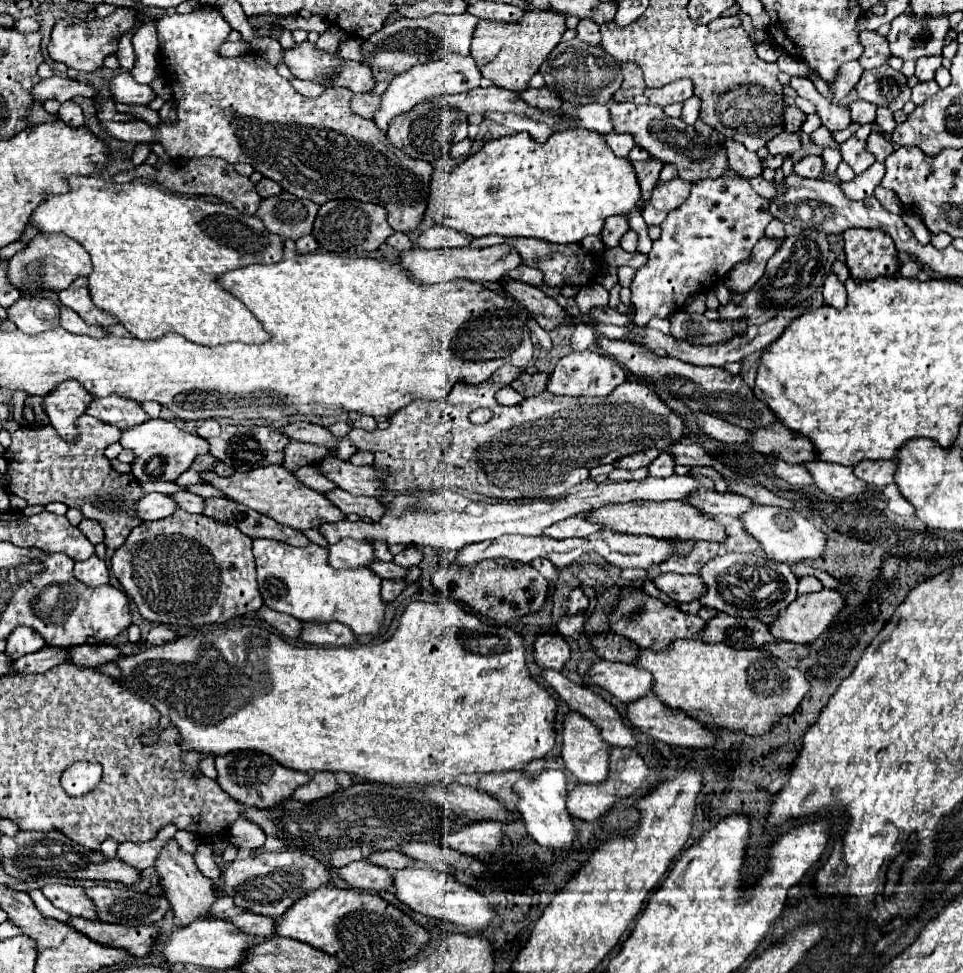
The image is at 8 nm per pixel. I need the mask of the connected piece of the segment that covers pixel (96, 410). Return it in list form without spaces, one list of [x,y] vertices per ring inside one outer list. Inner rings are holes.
[[[106,396],[106,398],[96,398],[94,404],[90,404],[90,408],[86,408],[86,414],[118,426],[120,430],[128,430],[132,426],[138,426],[146,420],[150,420],[150,416],[146,416],[146,412],[142,410],[142,406],[134,400],[122,400],[118,396]]]

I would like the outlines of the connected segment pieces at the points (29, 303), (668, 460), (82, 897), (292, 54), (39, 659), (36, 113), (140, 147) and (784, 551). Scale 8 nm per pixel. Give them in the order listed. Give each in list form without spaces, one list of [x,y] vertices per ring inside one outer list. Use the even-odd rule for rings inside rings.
[[[20,298],[8,310],[8,320],[12,320],[26,334],[40,334],[58,326],[60,308],[46,298]]]
[[[660,452],[660,456],[648,466],[648,472],[650,472],[652,476],[662,476],[662,478],[666,478],[666,476],[672,476],[672,474],[674,474],[674,466],[676,466],[674,456],[672,456],[670,452]]]
[[[48,884],[48,886],[42,888],[42,894],[56,908],[68,912],[70,916],[80,916],[80,918],[86,918],[86,920],[98,920],[98,910],[82,888],[62,886],[62,884]]]
[[[308,40],[283,50],[283,58],[296,78],[314,80],[329,87],[333,86],[330,77],[342,69],[342,61],[338,56],[318,50],[316,44]]]
[[[44,646],[42,650],[38,650],[36,654],[30,656],[22,656],[14,662],[14,674],[30,674],[30,672],[48,672],[50,668],[58,666],[58,664],[66,664],[70,662],[68,650],[64,648],[54,648],[54,646]]]
[[[32,104],[32,108],[28,110],[28,124],[34,126],[34,124],[42,124],[42,122],[52,122],[56,120],[56,116],[48,114],[40,104]]]
[[[149,143],[136,144],[132,155],[134,165],[139,166],[144,164],[150,153],[151,149]]]
[[[754,504],[746,516],[742,516],[744,528],[764,546],[770,560],[794,564],[800,560],[822,558],[826,550],[826,534],[818,530],[810,520],[800,516],[796,510],[784,510],[778,506],[760,506]]]

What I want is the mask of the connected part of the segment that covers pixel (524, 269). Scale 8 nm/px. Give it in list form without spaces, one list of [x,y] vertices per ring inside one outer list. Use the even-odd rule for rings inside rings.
[[[518,266],[514,270],[510,270],[506,274],[506,278],[514,278],[514,280],[520,280],[520,282],[526,282],[526,284],[532,284],[532,286],[542,286],[542,272],[536,270],[536,268],[530,268],[530,266]]]

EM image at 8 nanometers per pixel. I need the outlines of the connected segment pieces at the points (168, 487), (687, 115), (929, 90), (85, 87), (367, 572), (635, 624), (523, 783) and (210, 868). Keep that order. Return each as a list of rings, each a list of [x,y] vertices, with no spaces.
[[[146,482],[140,484],[146,493],[159,492],[164,494],[174,494],[179,491],[184,491],[186,488],[178,486],[173,482]]]
[[[692,96],[690,100],[684,102],[684,110],[682,110],[682,120],[686,120],[686,124],[694,124],[698,120],[698,112],[700,112],[700,100],[696,96]]]
[[[932,80],[932,82],[918,82],[914,88],[912,88],[912,102],[916,106],[924,104],[932,94],[936,94],[940,90],[940,86]]]
[[[52,76],[48,80],[40,80],[40,84],[36,84],[34,92],[32,92],[38,100],[48,100],[54,98],[58,102],[68,102],[76,96],[86,96],[86,98],[94,98],[98,94],[98,90],[92,84],[86,82],[78,82],[72,78],[64,78],[64,76]]]
[[[254,540],[258,590],[268,608],[290,614],[300,622],[340,622],[356,636],[378,634],[386,604],[380,596],[380,576],[370,568],[336,570],[328,564],[328,550],[316,544],[294,548],[278,540]]]
[[[630,588],[622,590],[620,606],[610,616],[610,624],[612,624],[614,634],[626,636],[628,640],[638,642],[642,648],[652,648],[654,652],[666,650],[678,638],[694,638],[706,628],[706,620],[702,620],[700,616],[686,614],[674,606],[660,602],[658,598],[648,596],[642,590],[630,590]]]
[[[544,770],[540,776],[536,776],[532,782],[524,776],[516,782],[514,788],[520,794],[518,800],[518,812],[526,822],[526,828],[530,836],[546,848],[552,850],[572,850],[574,840],[576,840],[576,828],[572,822],[572,816],[568,814],[566,808],[566,776],[562,770]]]
[[[200,844],[198,850],[196,850],[192,856],[194,856],[194,862],[196,862],[198,870],[200,870],[204,876],[208,876],[208,878],[212,878],[212,880],[220,878],[220,868],[218,868],[218,864],[216,864],[216,860],[214,860],[214,852],[212,852],[212,848],[210,848],[208,844]]]

